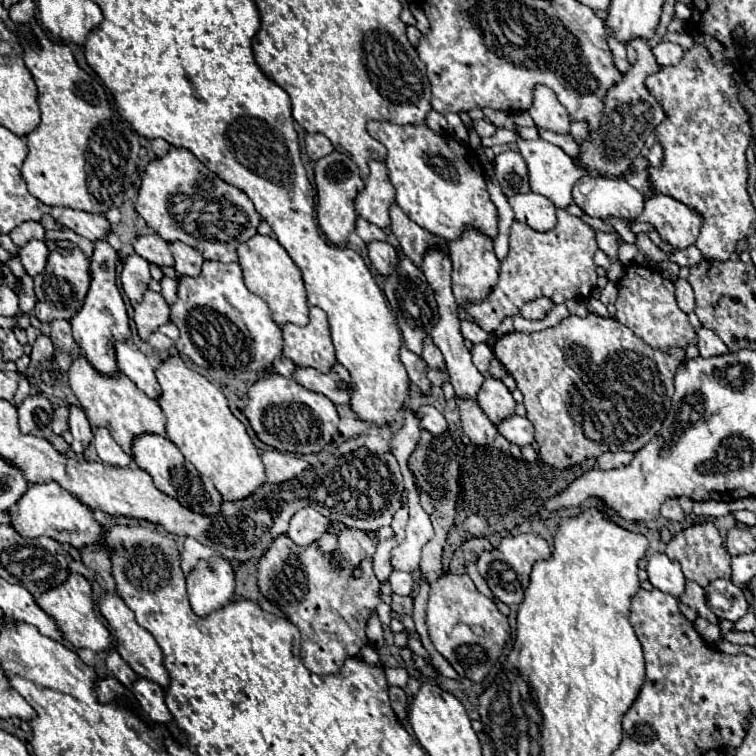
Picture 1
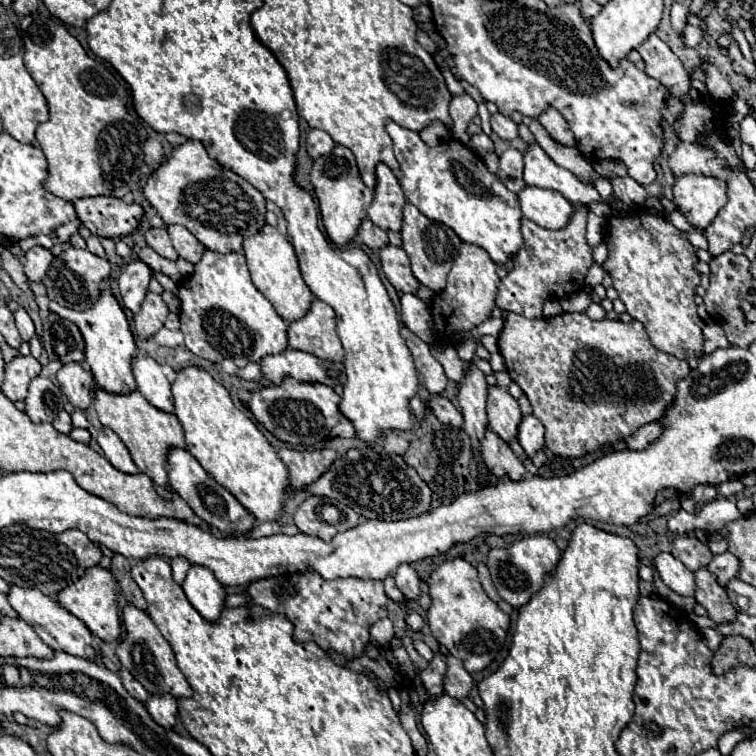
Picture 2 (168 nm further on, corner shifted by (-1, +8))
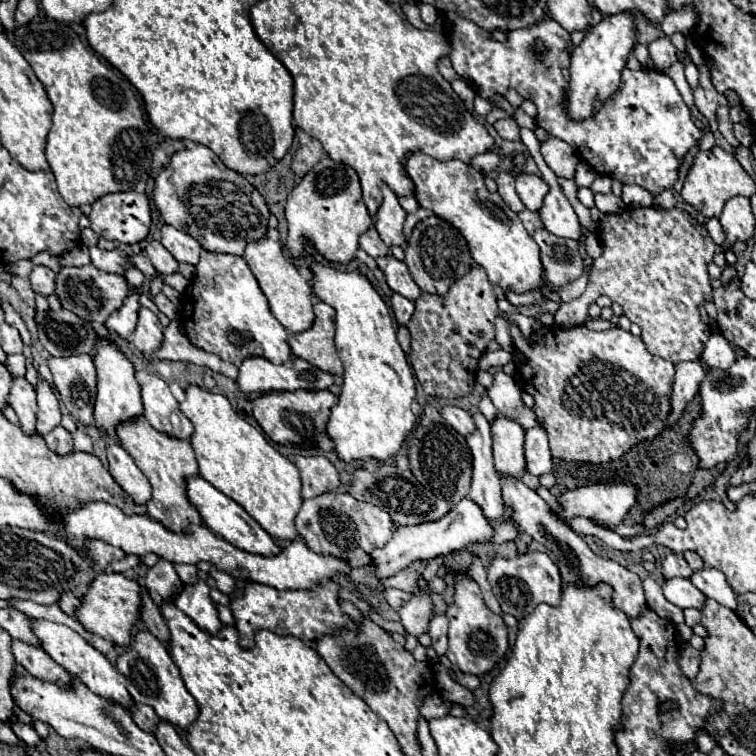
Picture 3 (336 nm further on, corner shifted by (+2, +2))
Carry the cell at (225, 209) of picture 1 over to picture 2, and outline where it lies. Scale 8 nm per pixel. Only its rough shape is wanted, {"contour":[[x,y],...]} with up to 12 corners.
{"contour":[[197,140],[143,196],[205,248],[241,252],[265,226],[261,192]]}

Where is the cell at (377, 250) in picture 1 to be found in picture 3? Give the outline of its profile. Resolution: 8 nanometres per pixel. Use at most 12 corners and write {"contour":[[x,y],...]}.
{"contour":[[378,258],[388,286],[412,302],[422,294],[404,262]]}

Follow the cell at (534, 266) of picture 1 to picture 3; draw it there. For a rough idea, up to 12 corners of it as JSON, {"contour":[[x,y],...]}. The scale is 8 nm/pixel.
{"contour":[[546,228],[540,246],[546,282],[564,286],[582,276],[576,240]]}

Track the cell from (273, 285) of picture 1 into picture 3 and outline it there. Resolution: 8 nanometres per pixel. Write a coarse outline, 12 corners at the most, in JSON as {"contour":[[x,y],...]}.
{"contour":[[270,228],[244,252],[288,332],[314,322],[312,288]]}

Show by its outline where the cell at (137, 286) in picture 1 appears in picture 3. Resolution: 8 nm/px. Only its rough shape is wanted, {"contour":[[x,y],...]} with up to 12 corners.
{"contour":[[132,294],[104,326],[126,340],[136,328],[138,294]]}

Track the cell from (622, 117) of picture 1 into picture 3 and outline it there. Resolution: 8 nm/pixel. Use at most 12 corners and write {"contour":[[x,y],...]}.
{"contour":[[668,36],[648,44],[654,68],[666,70],[678,60]]}

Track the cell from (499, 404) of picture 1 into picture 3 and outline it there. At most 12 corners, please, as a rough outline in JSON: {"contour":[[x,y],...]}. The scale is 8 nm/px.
{"contour":[[510,418],[492,422],[500,476],[526,474],[524,430]]}

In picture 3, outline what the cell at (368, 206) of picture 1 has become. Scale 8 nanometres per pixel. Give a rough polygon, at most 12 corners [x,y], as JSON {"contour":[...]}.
{"contour":[[382,184],[374,226],[386,246],[404,246],[406,212]]}

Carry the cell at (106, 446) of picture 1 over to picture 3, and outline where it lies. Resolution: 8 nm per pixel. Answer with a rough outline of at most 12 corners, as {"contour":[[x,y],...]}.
{"contour":[[108,444],[110,474],[136,502],[152,496],[148,478],[118,444]]}

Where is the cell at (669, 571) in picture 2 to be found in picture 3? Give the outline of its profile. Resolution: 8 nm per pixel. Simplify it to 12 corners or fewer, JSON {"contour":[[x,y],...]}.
{"contour":[[686,578],[664,584],[674,606],[702,610],[706,596]]}

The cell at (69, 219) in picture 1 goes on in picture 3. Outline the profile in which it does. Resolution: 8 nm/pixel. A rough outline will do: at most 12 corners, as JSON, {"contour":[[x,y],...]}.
{"contour":[[114,192],[92,204],[96,234],[136,244],[150,230],[144,192]]}

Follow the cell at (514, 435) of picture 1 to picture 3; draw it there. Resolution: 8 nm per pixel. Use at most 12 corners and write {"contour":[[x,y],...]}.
{"contour":[[540,426],[526,430],[528,472],[554,472],[548,436]]}

